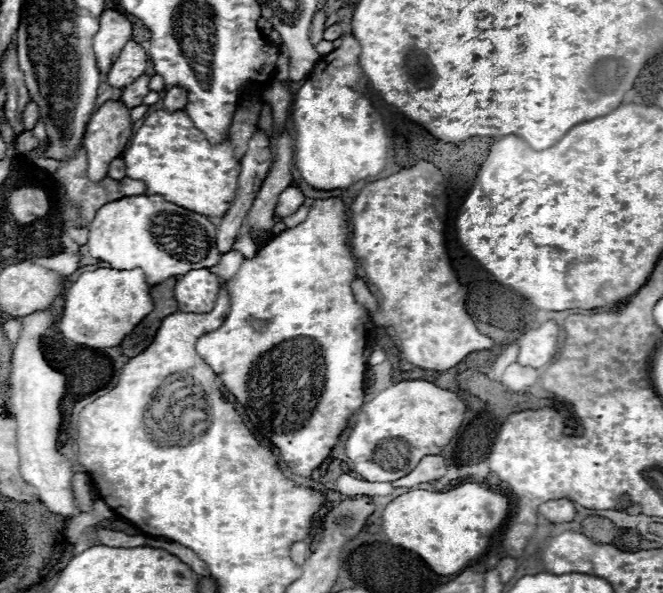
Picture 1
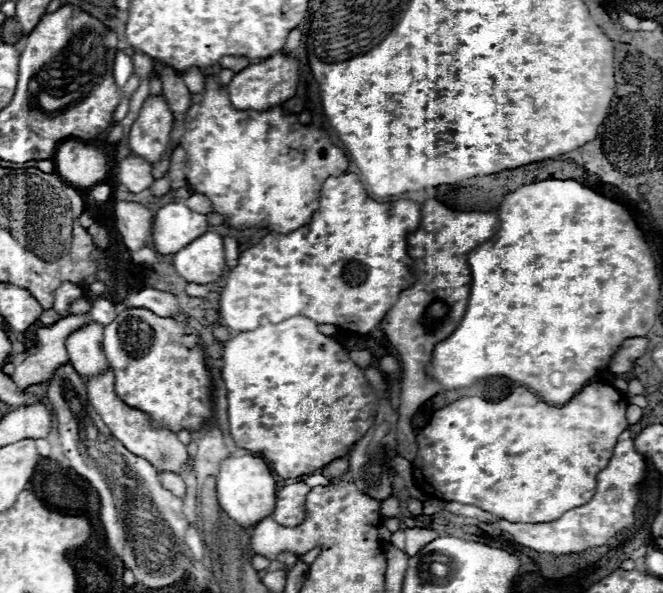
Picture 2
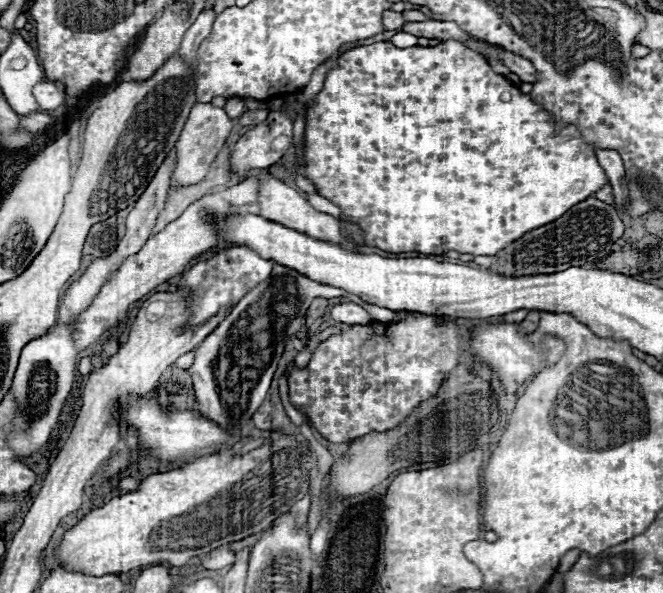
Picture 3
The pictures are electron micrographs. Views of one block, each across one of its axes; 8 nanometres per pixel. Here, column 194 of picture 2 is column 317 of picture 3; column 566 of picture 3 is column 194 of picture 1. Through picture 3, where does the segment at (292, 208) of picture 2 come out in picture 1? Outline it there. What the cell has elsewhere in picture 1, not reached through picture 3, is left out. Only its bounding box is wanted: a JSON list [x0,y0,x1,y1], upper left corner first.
[122,110,240,218]

